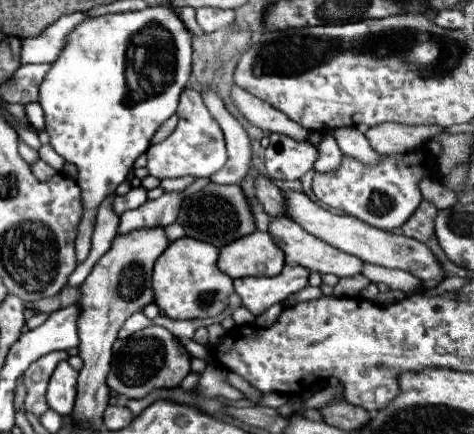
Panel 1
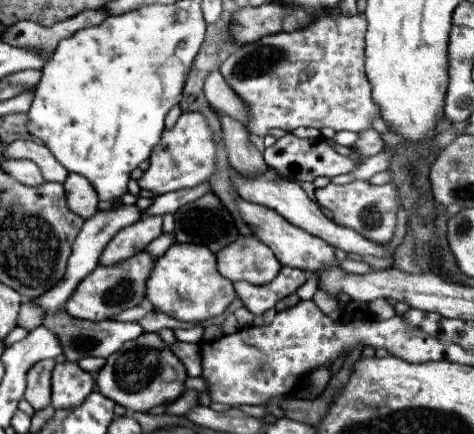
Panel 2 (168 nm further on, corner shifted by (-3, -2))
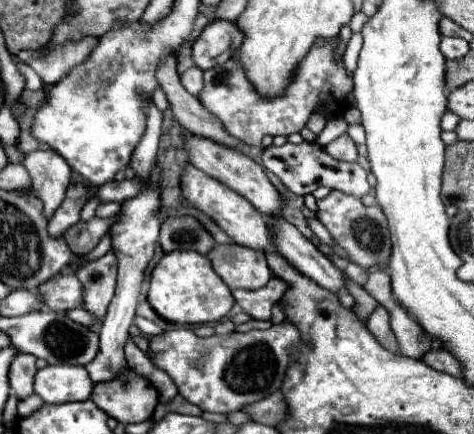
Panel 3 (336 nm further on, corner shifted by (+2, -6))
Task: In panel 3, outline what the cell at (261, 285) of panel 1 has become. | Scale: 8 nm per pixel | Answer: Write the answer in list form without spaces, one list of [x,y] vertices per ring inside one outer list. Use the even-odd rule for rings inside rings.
[[[271,277],[271,281],[261,289],[255,291],[235,289],[233,297],[247,315],[251,315],[257,321],[269,321],[273,305],[283,297],[285,291],[287,291],[287,283],[279,281],[277,277]]]

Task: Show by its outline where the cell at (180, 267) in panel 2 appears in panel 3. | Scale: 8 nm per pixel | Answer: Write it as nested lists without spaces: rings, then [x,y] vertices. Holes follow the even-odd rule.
[[[171,251],[161,257],[161,261],[151,271],[147,301],[165,321],[179,325],[215,323],[223,319],[235,305],[229,287],[213,271],[211,261],[195,251]]]

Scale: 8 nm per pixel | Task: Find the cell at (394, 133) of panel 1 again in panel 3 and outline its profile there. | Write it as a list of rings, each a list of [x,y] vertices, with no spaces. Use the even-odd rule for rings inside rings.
[[[341,135],[337,137],[335,141],[331,141],[325,151],[337,159],[337,161],[357,161],[357,149],[355,149],[355,143],[347,137],[347,135]]]

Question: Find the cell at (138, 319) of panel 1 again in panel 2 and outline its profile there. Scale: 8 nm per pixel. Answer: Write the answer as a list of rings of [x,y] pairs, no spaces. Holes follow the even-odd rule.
[[[48,313],[44,319],[44,325],[52,327],[56,335],[60,337],[60,343],[64,347],[64,355],[68,361],[78,361],[82,357],[108,357],[114,351],[118,351],[126,341],[136,339],[144,329],[140,323],[122,323],[122,321],[100,321],[100,323],[88,323],[82,319],[72,319],[68,313]]]

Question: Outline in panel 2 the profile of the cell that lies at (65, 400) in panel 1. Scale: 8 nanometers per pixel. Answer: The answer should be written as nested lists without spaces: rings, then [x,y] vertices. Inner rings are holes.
[[[64,361],[54,367],[52,375],[52,407],[74,409],[92,393],[94,377],[82,371],[76,363]]]

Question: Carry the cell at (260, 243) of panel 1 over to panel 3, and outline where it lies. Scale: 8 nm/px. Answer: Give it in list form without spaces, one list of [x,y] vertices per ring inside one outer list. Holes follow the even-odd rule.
[[[237,243],[215,245],[207,253],[215,273],[229,285],[229,289],[259,289],[271,279],[263,251],[255,251]]]

